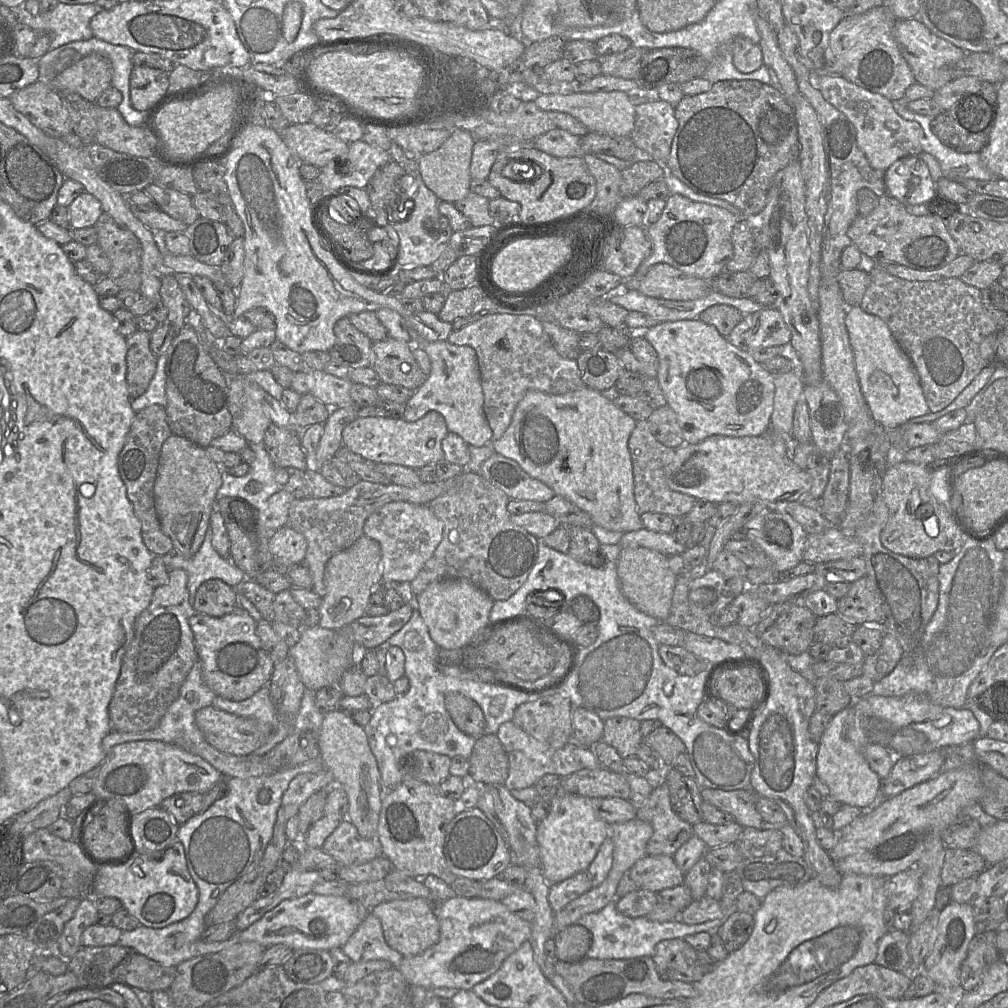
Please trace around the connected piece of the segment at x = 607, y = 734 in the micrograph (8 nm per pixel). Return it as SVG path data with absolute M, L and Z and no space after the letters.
M615 716L604 721L602 741L614 747L624 759L636 756L644 741L640 732L641 721Z

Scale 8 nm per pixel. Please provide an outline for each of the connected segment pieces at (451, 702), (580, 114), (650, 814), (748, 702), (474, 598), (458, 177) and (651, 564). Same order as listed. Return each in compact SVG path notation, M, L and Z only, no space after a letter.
M449 692L444 702L447 712L459 730L475 739L485 734L485 717L474 700L459 692Z
M623 91L579 92L571 94L540 94L534 100L541 110L558 111L571 115L581 122L589 132L607 134L609 136L630 137L635 123L635 105L628 94Z
M666 783L652 790L649 798L637 809L636 818L649 823L653 834L647 843L647 855L673 856L675 852L694 834L693 826L683 821L673 810L669 788Z
M753 666L719 669L713 676L709 692L725 700L734 711L751 707L763 694L763 680Z
M444 579L430 583L417 596L419 613L439 648L458 649L489 621L494 600L467 579Z
M455 129L451 136L436 150L421 154L417 166L425 185L440 201L454 203L465 198L470 192L470 163L474 139L469 131Z
M644 547L622 548L617 576L623 595L638 611L659 621L669 616L677 576L669 567L668 556Z

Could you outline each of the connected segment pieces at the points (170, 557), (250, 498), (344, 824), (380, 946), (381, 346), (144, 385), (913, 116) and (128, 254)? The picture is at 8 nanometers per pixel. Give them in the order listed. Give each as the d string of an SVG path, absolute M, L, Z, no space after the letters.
M209 525L198 552L186 558L173 550L162 557L169 570L182 569L188 575L189 601L193 605L199 586L210 579L220 579L238 588L246 579L244 572L230 558L221 557L212 546L212 529Z
M248 443L255 459L244 476L236 477L222 468L222 485L216 494L216 501L225 497L239 497L256 509L265 508L268 499L282 487L275 481L275 469L263 444Z
M343 819L327 837L322 849L331 855L339 866L361 865L382 855L378 836L371 839L362 838L348 819Z
M371 912L367 914L341 949L353 963L385 960L391 963L393 968L398 968L403 958L387 944L381 921Z
M390 337L382 341L373 342L370 367L377 373L381 383L403 386L413 391L423 384L427 376L415 360L412 349L413 346L411 343Z
M136 330L126 338L126 383L130 400L148 389L157 368L157 358L150 350L150 332Z
M905 98L892 103L902 118L917 122L923 129L923 136L920 139L923 151L919 157L925 161L934 182L941 177L954 181L967 178L980 181L998 179L983 164L980 153L960 153L944 145L930 128L932 118L909 110Z
M103 212L94 225L97 232L97 244L108 257L111 268L109 277L121 290L139 291L142 282L141 246L135 235L118 225L113 218Z

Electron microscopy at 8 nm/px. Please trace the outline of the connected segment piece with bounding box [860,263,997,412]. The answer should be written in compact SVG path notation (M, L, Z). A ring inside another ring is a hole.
M877 263L868 274L870 277L870 284L860 303L861 309L868 314L878 316L887 324L894 339L909 357L916 369L929 411L939 412L940 410L947 407L972 382L972 380L980 373L980 371L986 367L985 360L990 351L990 346L986 337L990 332L993 331L997 324L983 305L981 290L974 286L965 284L960 278L946 278L933 281L904 280L889 274L884 269L882 269L882 267L877 265Z

